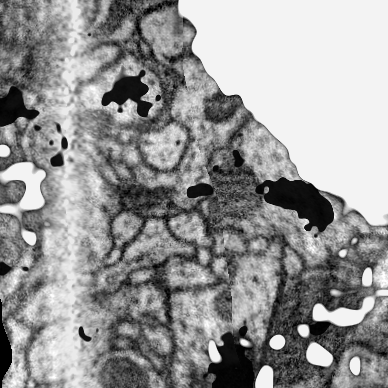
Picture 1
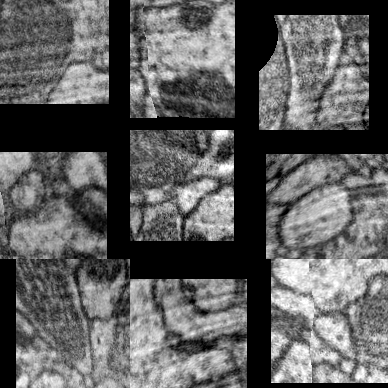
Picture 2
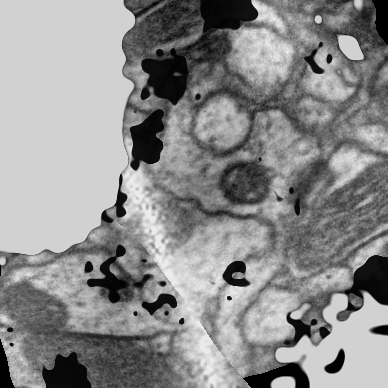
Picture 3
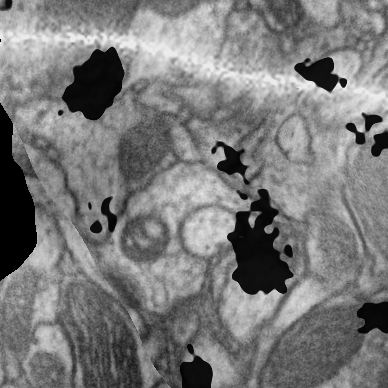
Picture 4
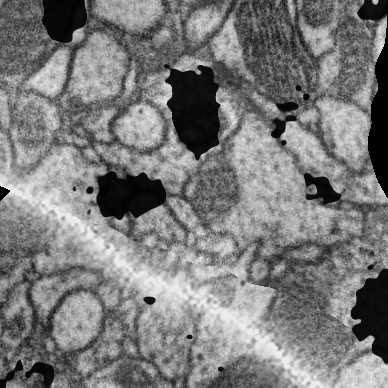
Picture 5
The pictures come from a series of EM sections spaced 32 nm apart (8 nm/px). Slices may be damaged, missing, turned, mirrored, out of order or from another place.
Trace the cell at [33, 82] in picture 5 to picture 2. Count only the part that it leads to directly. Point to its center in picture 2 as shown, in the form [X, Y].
[188, 198]

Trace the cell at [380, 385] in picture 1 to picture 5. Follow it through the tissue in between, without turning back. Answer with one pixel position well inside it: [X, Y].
[376, 374]

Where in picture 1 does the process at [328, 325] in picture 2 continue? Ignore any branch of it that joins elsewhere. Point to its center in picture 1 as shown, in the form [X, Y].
[188, 226]

